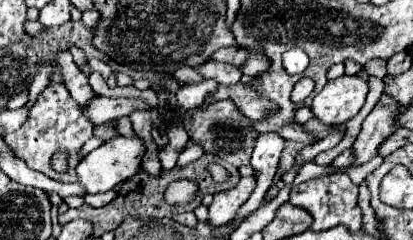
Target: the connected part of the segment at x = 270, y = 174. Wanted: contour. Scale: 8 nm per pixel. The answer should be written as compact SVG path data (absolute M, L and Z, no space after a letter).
M276 131L260 133L256 137L254 151L252 151L252 161L250 161L250 165L256 171L256 187L254 187L250 199L238 209L236 217L246 217L248 213L252 213L262 203L268 187L274 181L282 147L284 147L284 139Z

